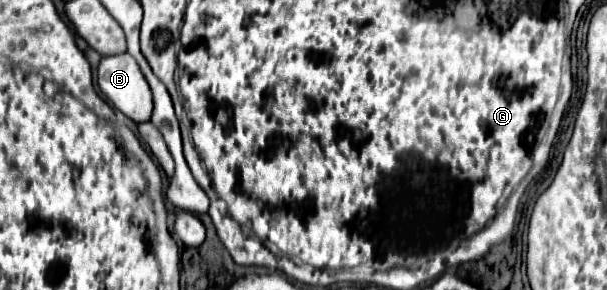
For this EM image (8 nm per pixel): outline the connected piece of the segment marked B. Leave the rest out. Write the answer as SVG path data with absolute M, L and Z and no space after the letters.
M121 53L121 55L109 55L109 57L101 57L101 63L97 67L97 85L99 91L105 95L105 99L119 109L125 117L133 119L135 123L141 121L149 121L151 111L153 111L153 99L151 99L151 89L137 65L137 61L129 55L129 53Z

